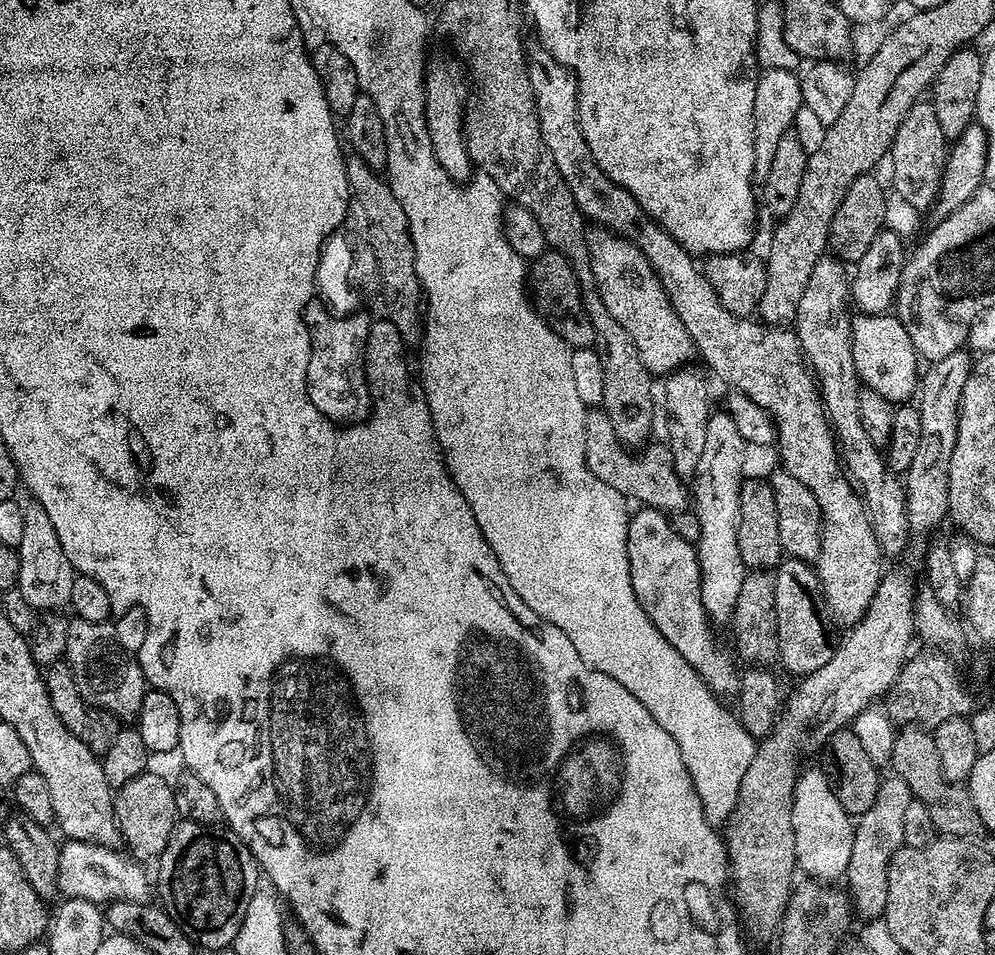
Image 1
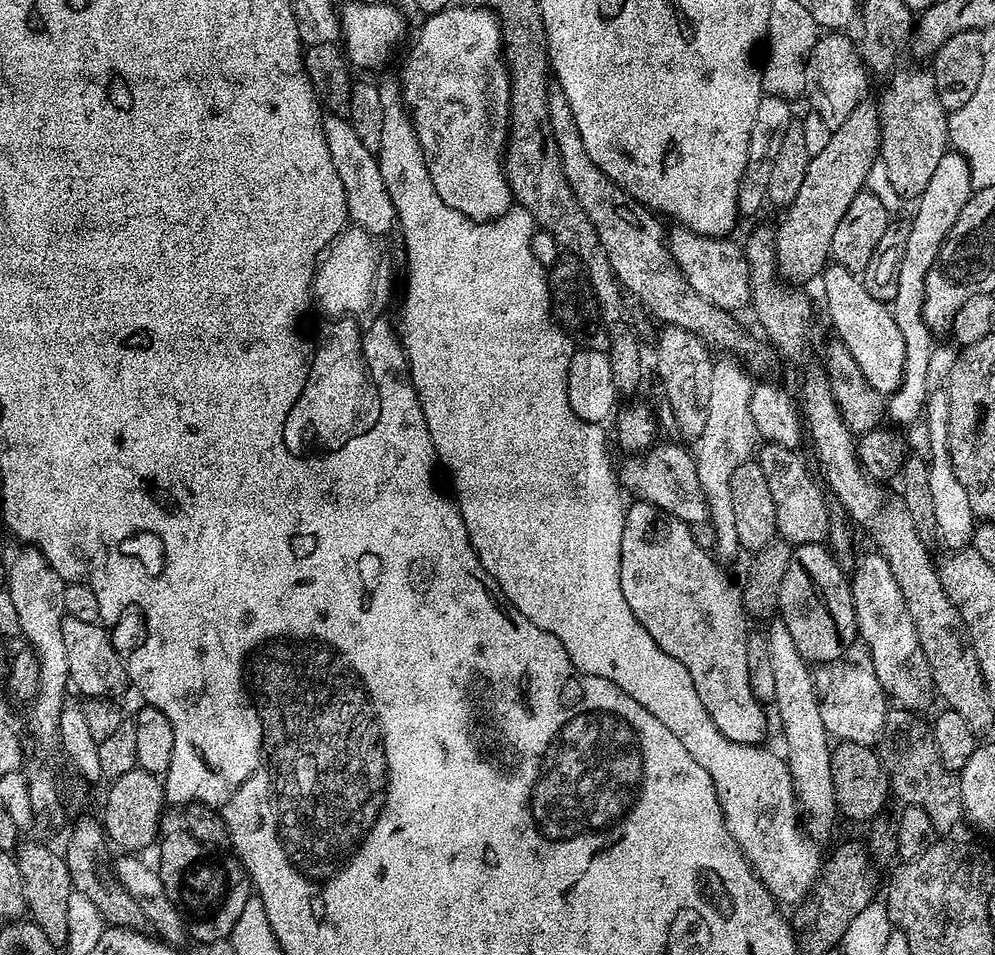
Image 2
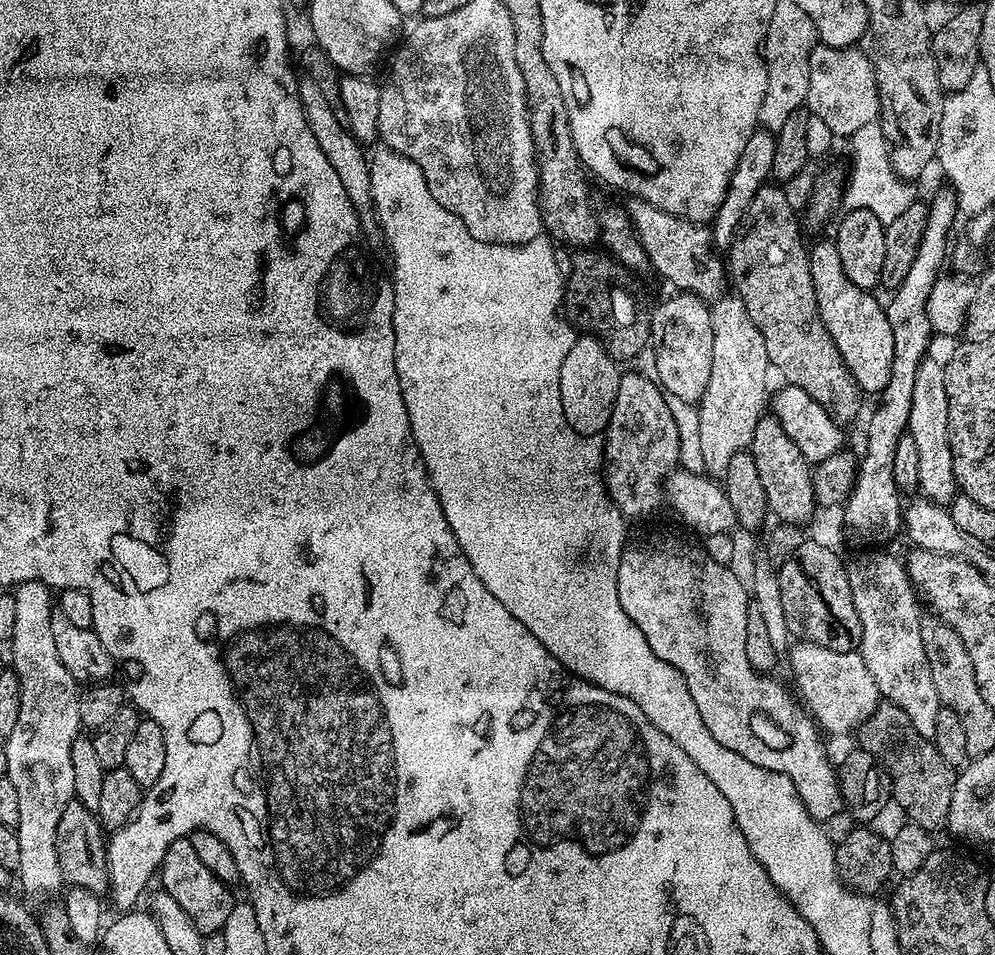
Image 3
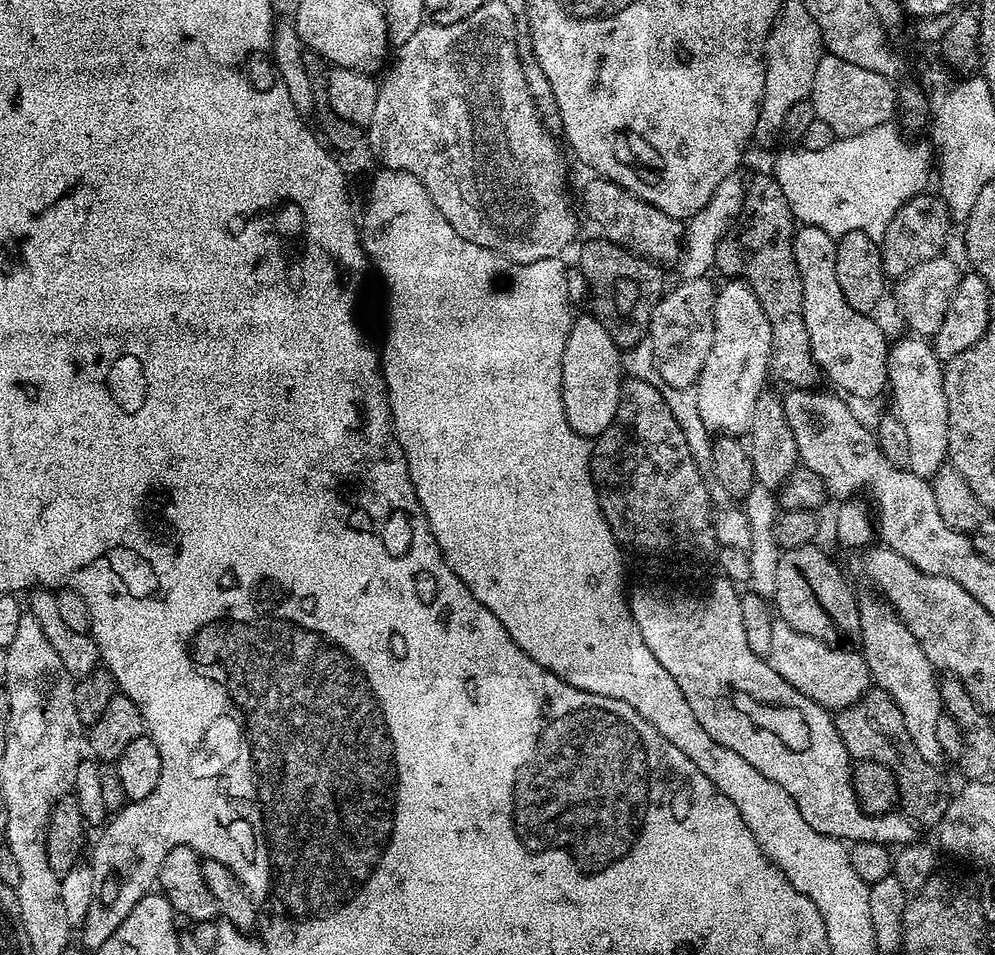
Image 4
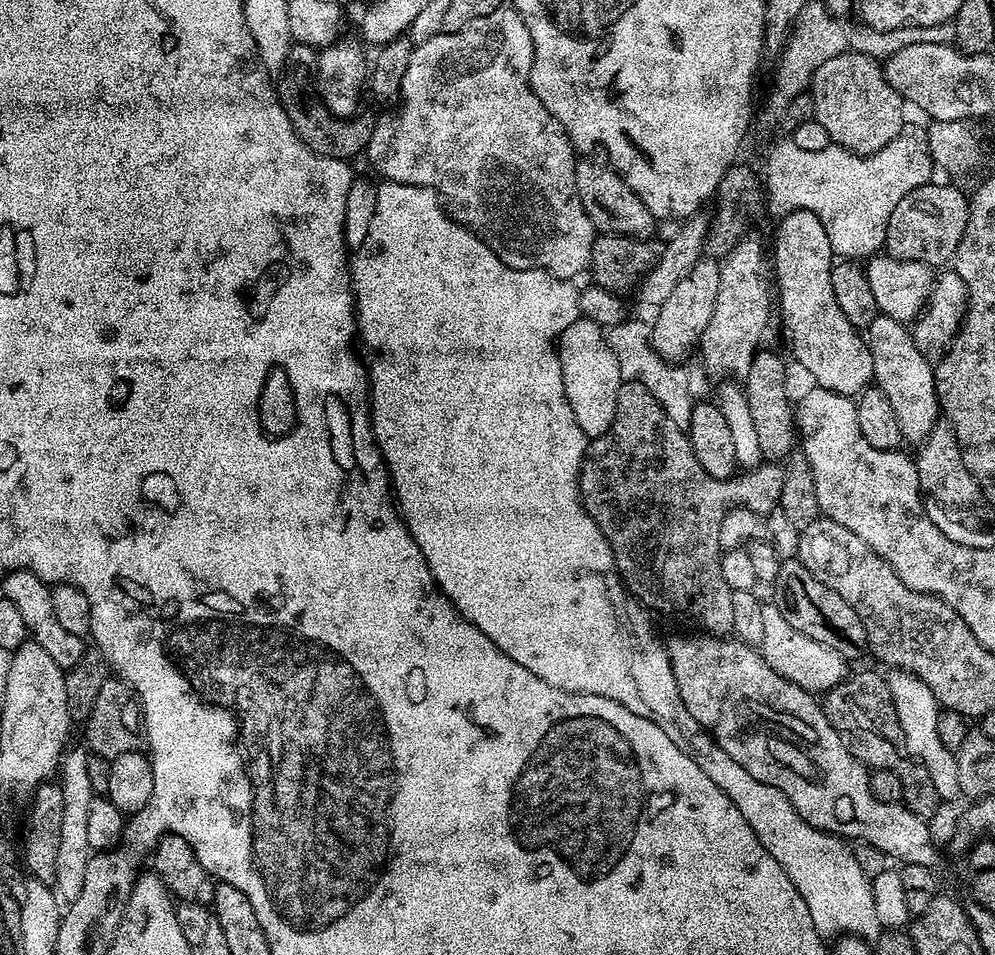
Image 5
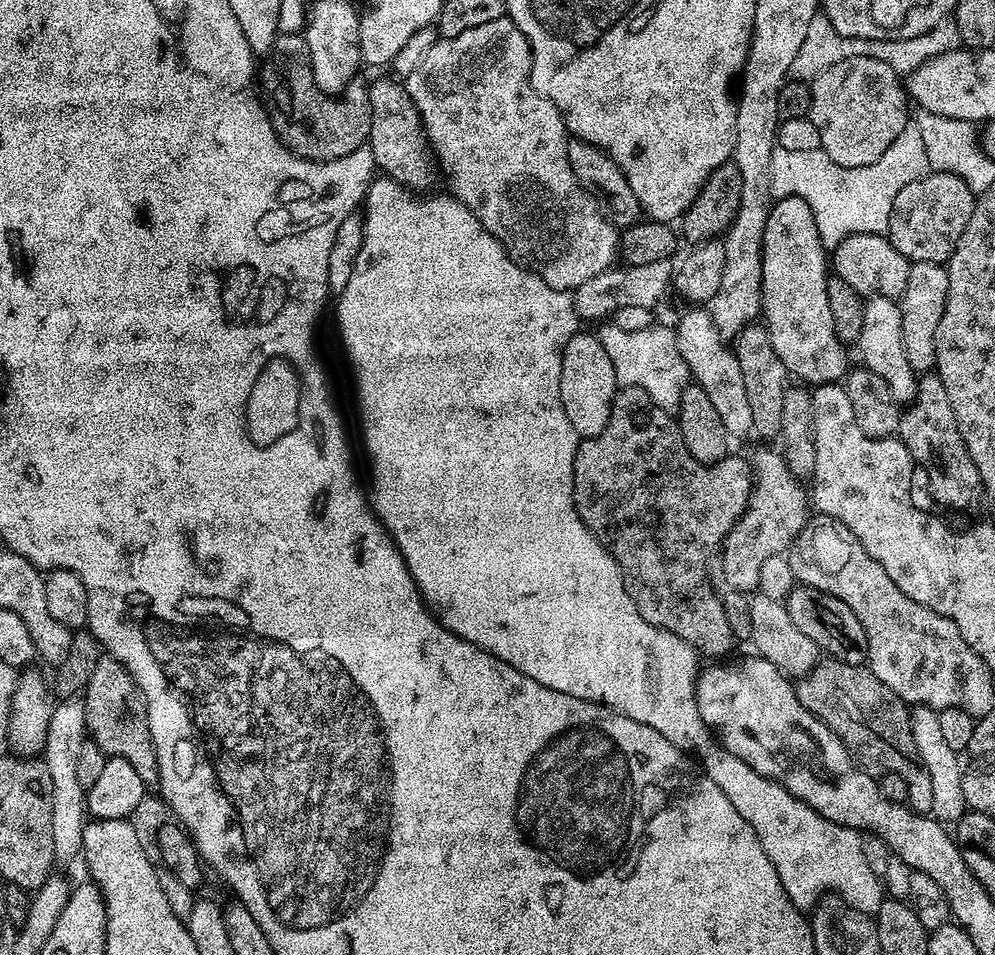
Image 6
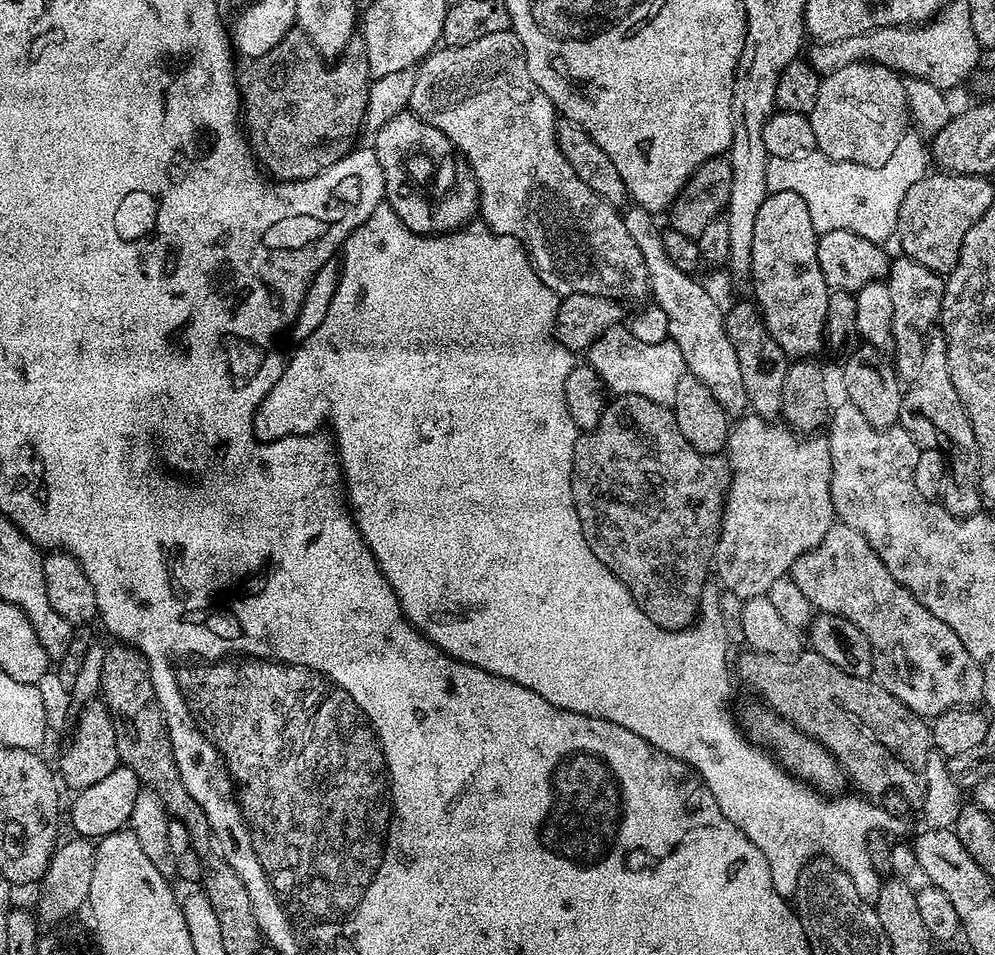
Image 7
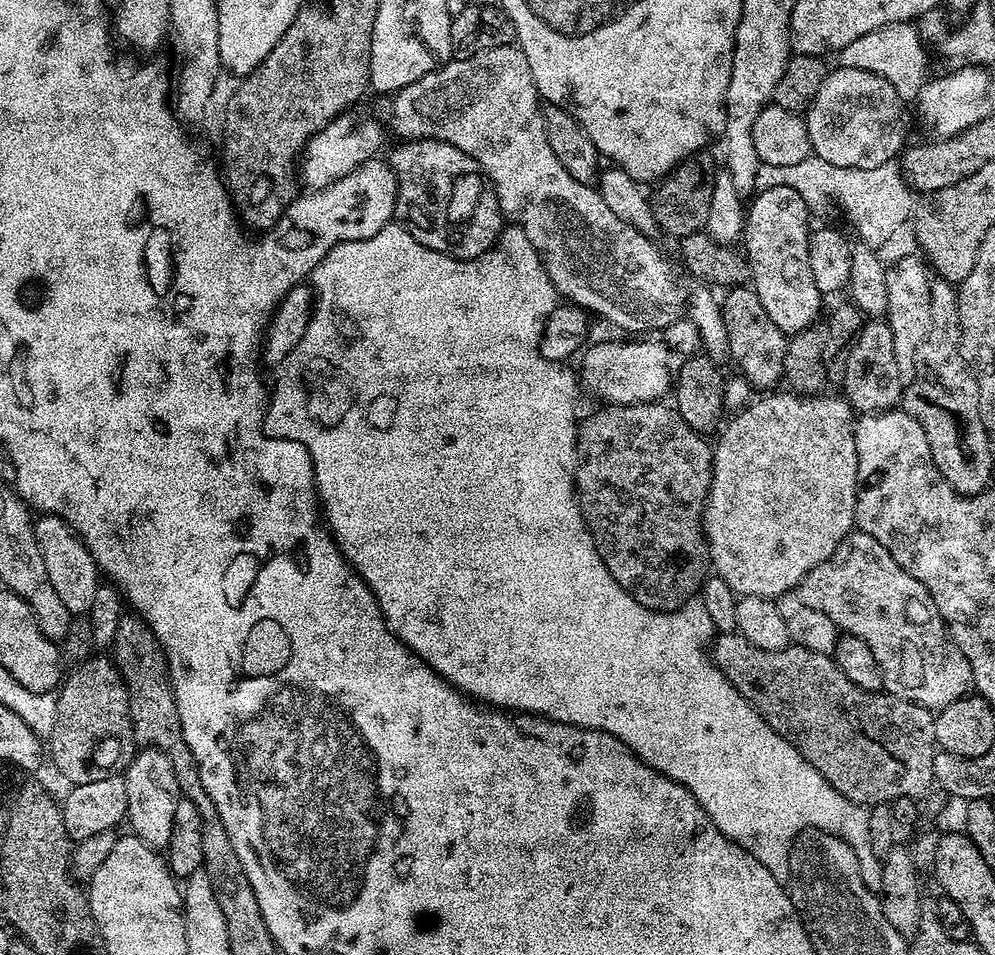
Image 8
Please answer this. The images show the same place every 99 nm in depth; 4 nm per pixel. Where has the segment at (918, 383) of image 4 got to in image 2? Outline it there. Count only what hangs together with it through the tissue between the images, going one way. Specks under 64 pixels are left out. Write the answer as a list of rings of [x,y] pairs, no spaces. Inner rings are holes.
[[[929,391],[927,404],[924,406],[922,425],[928,431],[928,452],[926,459],[930,470],[930,499],[934,502],[934,518],[938,518],[936,535],[939,543],[945,544],[945,549],[955,550],[967,548],[971,545],[972,535],[978,523],[974,510],[970,506],[970,494],[962,482],[958,482],[958,474],[954,474],[954,466],[948,449],[948,435],[950,434],[950,402],[947,391]]]

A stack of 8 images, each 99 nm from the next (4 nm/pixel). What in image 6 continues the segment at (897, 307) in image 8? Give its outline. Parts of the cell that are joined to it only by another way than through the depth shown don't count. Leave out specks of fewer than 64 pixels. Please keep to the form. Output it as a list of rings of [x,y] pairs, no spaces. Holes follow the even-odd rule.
[[[915,262],[906,278],[906,290],[899,298],[902,310],[902,346],[906,346],[906,359],[917,374],[928,374],[936,366],[936,335],[938,322],[948,293],[948,269],[944,264]]]

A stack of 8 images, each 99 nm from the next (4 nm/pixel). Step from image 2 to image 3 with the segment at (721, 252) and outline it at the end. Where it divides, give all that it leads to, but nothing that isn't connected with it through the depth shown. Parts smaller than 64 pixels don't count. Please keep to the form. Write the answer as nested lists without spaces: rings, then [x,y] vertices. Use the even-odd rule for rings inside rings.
[[[632,198],[627,202],[626,215],[646,250],[652,270],[665,276],[676,287],[673,289],[691,292],[705,302],[715,301],[725,295],[726,264],[721,257],[720,260],[716,257],[718,252],[708,224],[695,224],[686,218],[666,214],[666,210],[658,210],[658,206],[650,206],[650,202],[645,200]]]

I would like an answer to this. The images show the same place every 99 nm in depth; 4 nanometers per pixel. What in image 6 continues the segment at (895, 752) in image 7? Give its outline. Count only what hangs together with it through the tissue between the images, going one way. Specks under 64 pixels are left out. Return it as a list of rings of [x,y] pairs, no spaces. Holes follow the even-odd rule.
[[[825,659],[794,684],[798,702],[810,710],[848,747],[852,759],[870,775],[881,778],[886,773],[898,774],[908,787],[908,804],[913,812],[931,813],[934,793],[930,774],[918,758],[912,733],[909,705],[890,690],[866,666]]]

